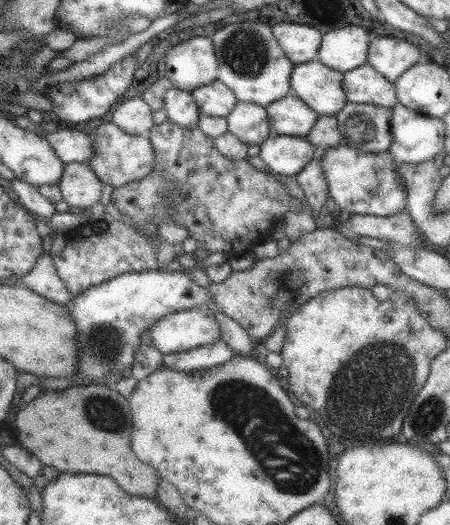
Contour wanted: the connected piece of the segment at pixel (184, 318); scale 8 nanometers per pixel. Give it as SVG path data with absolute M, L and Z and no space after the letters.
M190 308L184 311L169 313L161 317L148 331L151 346L160 354L179 353L218 341L221 333L213 313L200 308Z

